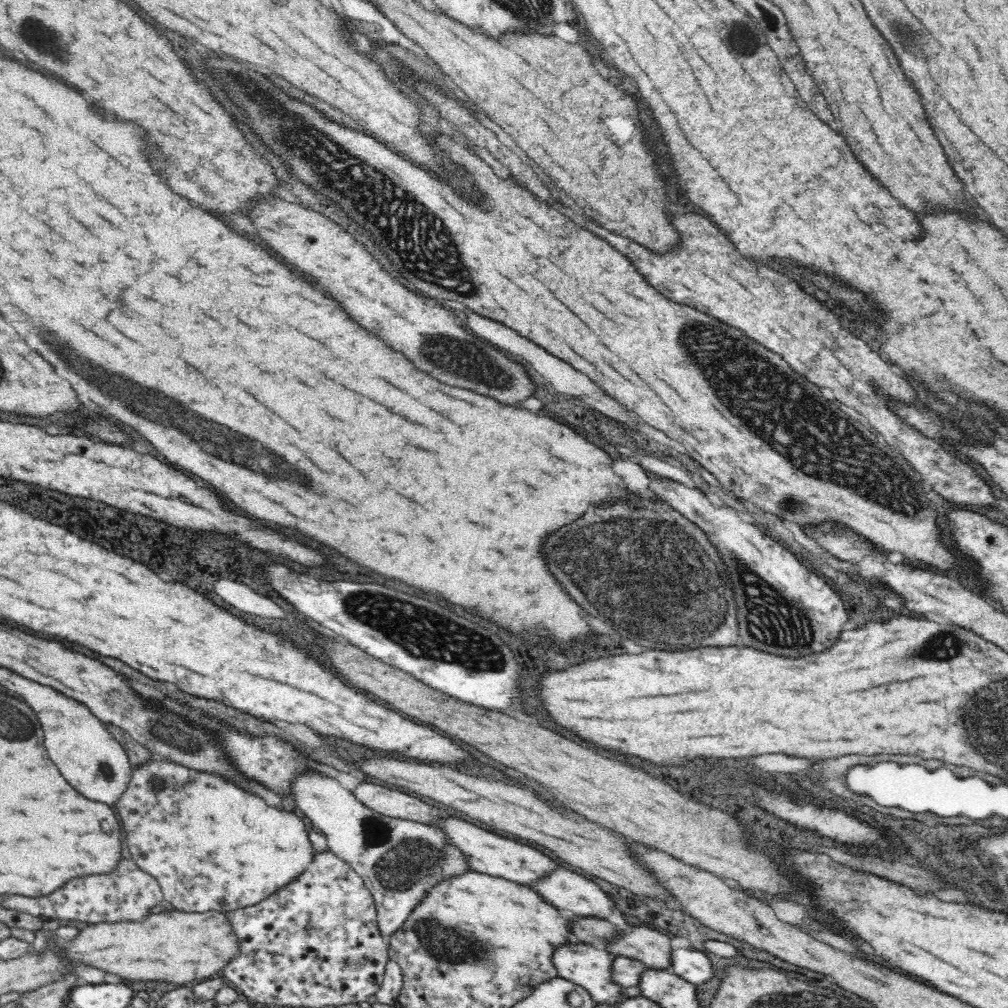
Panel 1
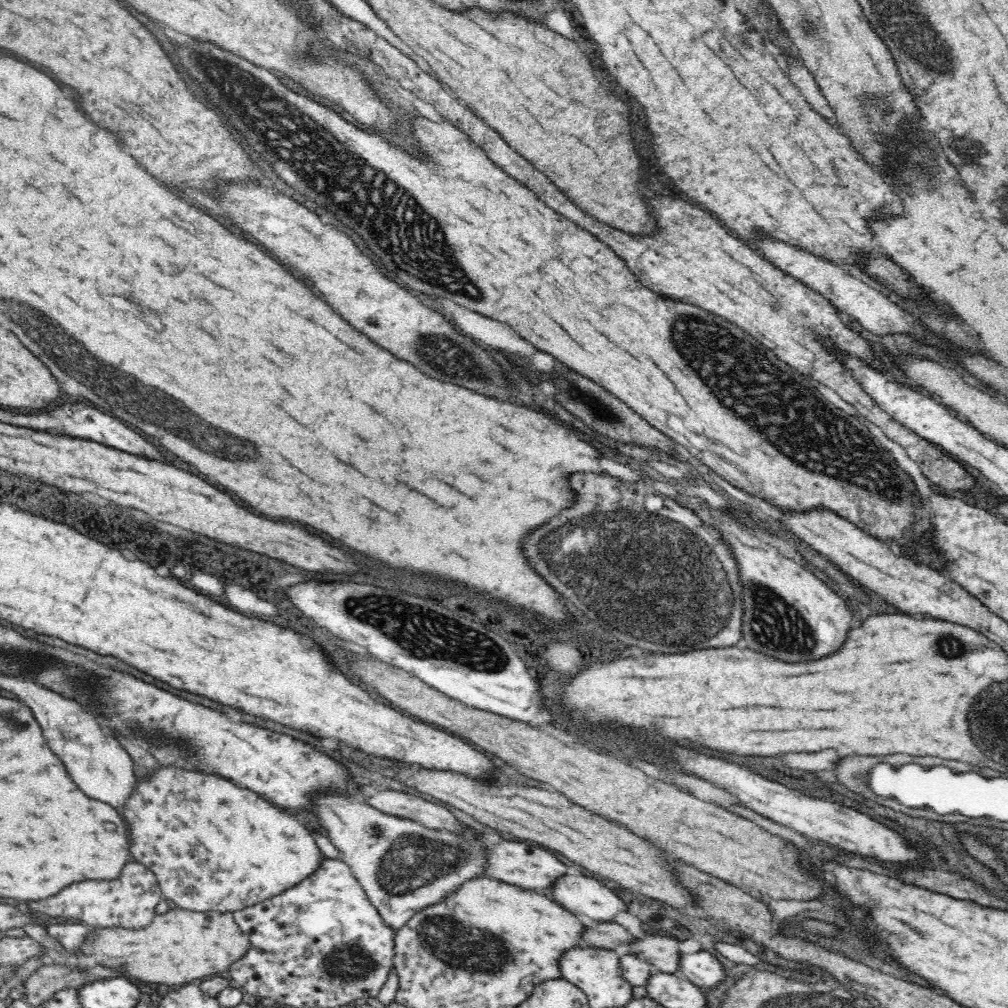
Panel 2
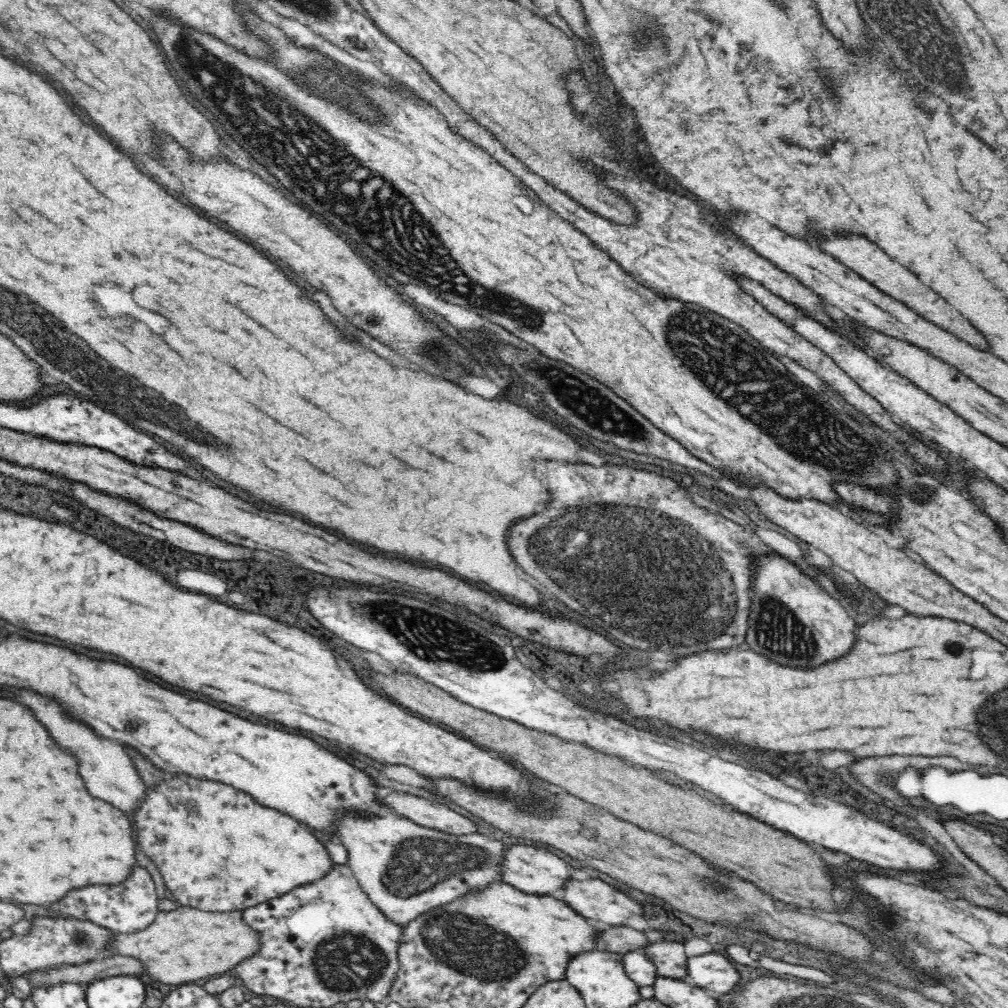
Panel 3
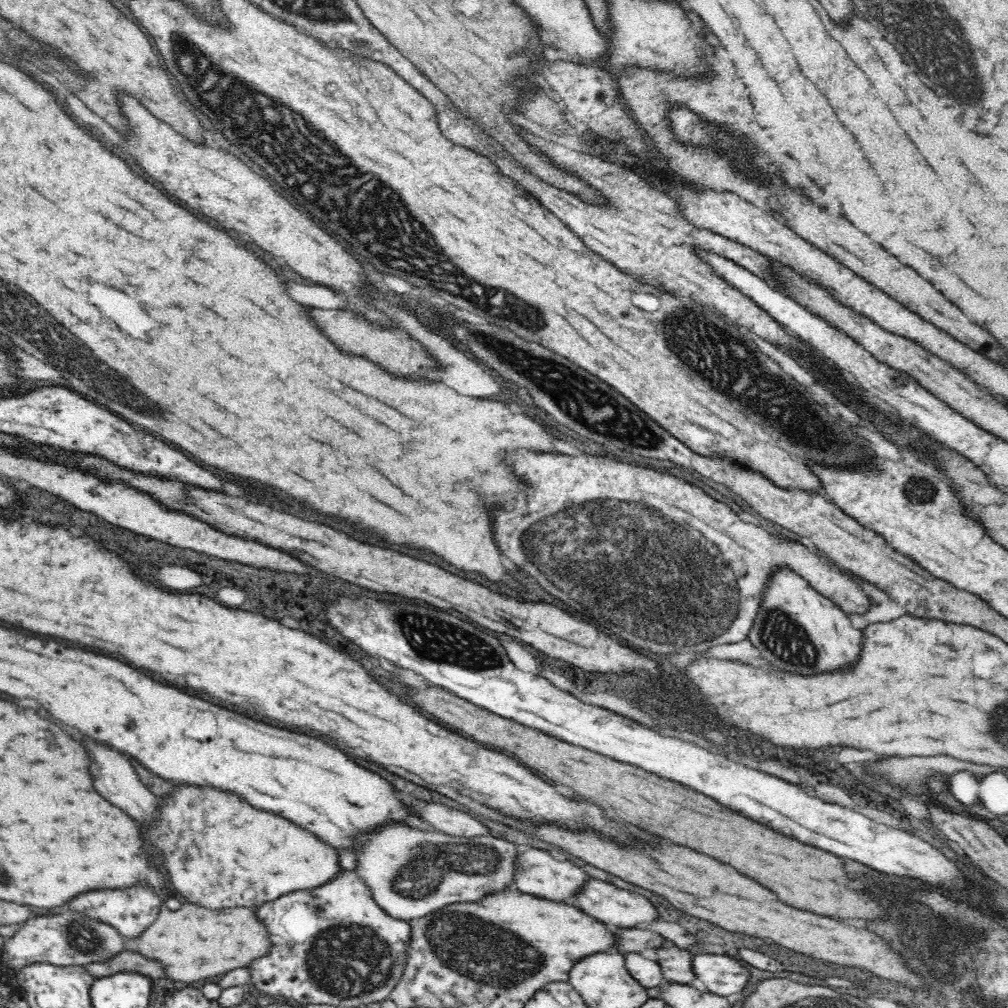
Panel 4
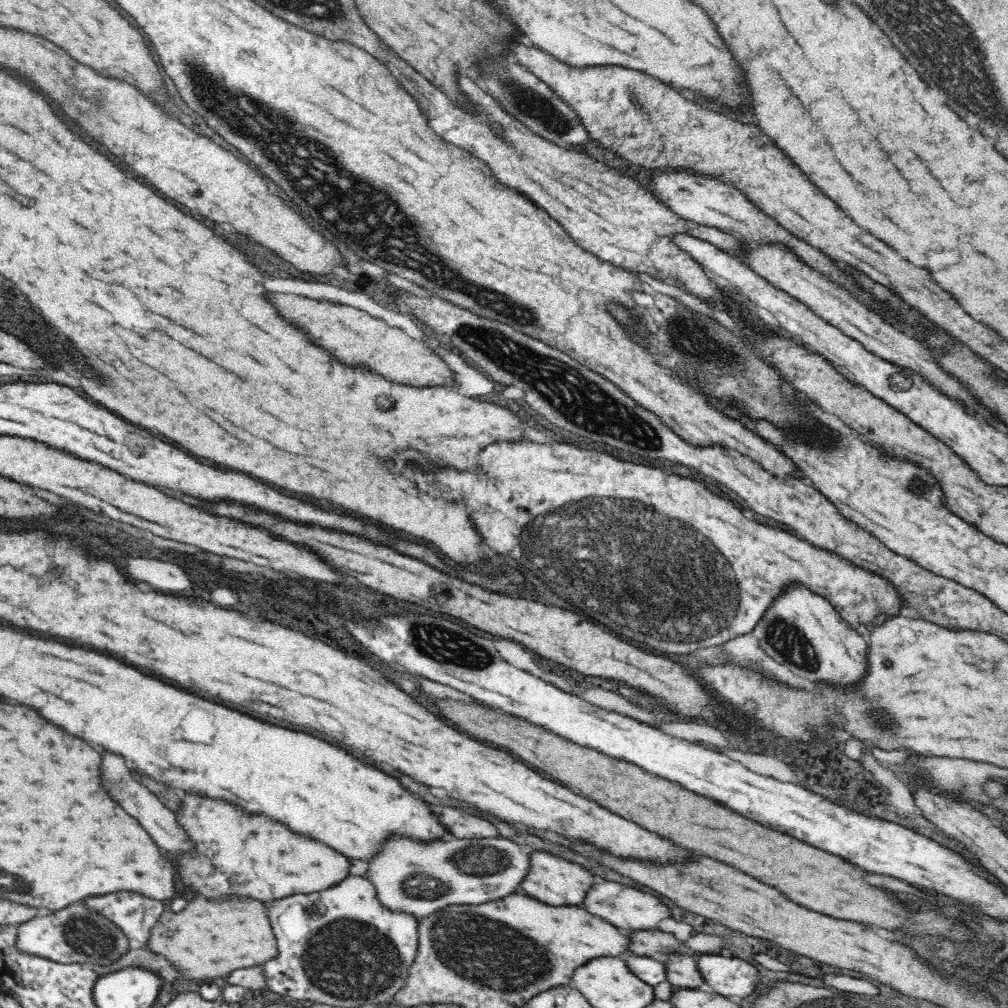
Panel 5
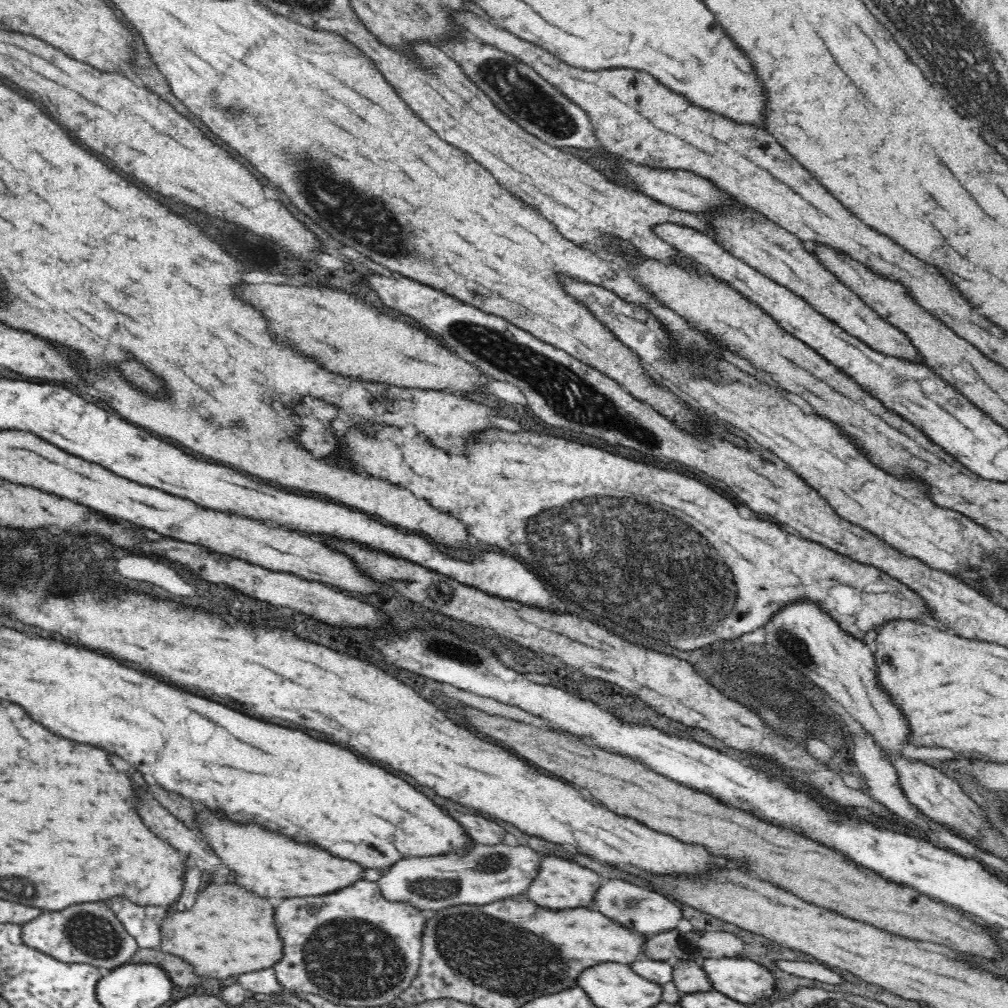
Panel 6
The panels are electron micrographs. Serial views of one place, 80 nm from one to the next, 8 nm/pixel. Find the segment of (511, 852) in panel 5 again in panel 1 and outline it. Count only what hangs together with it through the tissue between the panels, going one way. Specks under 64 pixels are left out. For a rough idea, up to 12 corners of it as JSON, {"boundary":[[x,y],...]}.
{"boundary":[[310,768],[296,810],[362,877],[384,938],[469,870],[444,831]]}

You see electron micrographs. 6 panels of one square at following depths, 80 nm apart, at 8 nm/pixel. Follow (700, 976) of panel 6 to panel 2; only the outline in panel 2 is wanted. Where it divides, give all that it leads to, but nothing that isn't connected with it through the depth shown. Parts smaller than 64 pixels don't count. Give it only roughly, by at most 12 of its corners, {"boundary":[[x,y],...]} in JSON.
{"boundary":[[646,931],[630,953],[660,972],[676,973],[678,940]]}

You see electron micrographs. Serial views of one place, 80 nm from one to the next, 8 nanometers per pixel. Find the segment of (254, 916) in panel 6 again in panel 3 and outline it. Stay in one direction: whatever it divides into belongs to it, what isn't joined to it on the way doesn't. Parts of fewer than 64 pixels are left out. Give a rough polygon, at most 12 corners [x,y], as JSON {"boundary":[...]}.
{"boundary":[[158,911],[112,957],[179,986],[258,952],[240,911]]}

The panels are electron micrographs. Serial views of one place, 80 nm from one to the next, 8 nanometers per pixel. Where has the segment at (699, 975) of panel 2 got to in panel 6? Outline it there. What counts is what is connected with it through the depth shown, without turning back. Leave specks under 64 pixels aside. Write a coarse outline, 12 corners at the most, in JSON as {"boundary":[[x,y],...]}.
{"boundary":[[706,958],[713,989],[756,1004],[774,975],[746,958]]}

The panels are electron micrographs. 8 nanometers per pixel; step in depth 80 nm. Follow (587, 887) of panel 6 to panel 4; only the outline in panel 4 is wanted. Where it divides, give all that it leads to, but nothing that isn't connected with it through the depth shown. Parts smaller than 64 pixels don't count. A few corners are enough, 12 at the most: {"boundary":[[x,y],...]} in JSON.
{"boundary":[[531,847],[512,860],[513,887],[568,900],[586,872]]}

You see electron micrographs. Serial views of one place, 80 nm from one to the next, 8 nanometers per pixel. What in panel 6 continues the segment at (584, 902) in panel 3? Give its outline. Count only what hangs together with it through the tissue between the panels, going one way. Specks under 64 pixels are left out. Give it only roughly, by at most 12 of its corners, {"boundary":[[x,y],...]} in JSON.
{"boundary":[[610,880],[588,906],[614,922],[658,934],[682,910],[649,888]]}

